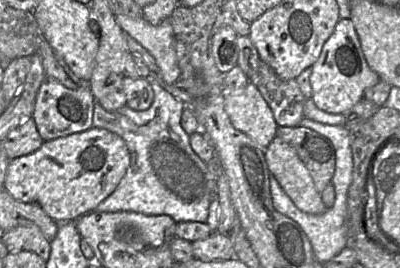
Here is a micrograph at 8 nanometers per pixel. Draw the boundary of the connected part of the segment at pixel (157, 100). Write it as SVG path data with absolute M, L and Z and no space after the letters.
M148 75L146 79L154 92L152 105L147 110L136 111L125 105L115 111L107 111L95 100L92 127L108 130L121 137L130 153L130 165L114 192L99 203L93 212L167 215L176 223L205 223L210 203L216 198L216 186L208 166L195 154L190 146L189 135L181 126L185 103L165 90L156 77Z

